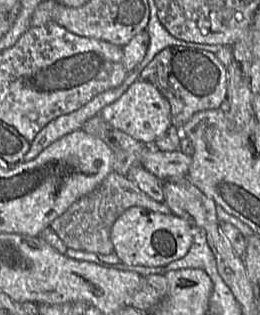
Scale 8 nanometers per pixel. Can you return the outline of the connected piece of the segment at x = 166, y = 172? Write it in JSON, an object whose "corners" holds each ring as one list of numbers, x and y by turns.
{"corners":[[148,146,142,157,142,166,159,180,187,176,191,163,190,155,180,151,160,151,153,146]]}

